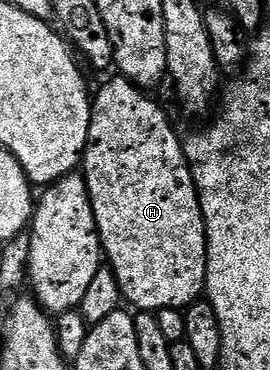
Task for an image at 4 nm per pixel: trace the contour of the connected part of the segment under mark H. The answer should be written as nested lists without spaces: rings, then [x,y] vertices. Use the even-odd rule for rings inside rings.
[[[113,76],[103,84],[92,98],[90,108],[90,127],[88,128],[88,144],[86,152],[82,155],[80,163],[81,173],[86,179],[86,187],[92,200],[92,212],[96,216],[96,228],[98,229],[98,238],[102,241],[102,252],[109,269],[114,271],[116,280],[122,289],[123,299],[131,307],[137,308],[142,312],[157,312],[164,308],[185,311],[187,306],[191,306],[203,297],[206,289],[206,225],[204,216],[200,208],[200,196],[194,183],[194,177],[190,171],[190,165],[186,159],[183,139],[178,139],[178,134],[174,131],[174,126],[170,123],[168,115],[162,111],[162,106],[142,87],[137,86],[135,82],[121,76]]]

